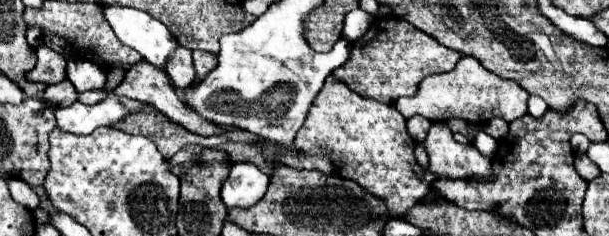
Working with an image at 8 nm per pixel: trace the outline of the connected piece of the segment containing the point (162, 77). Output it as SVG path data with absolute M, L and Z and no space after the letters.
M141 61L137 63L135 67L131 67L127 73L125 73L125 79L123 83L115 89L117 95L123 95L123 97L129 97L129 99L139 99L139 101L145 101L145 103L151 103L153 107L157 107L161 113L165 113L169 119L173 119L175 123L183 125L187 131L191 133L197 133L197 135L203 135L203 137L209 137L209 135L221 135L225 133L227 129L221 127L221 125L215 125L207 119L203 119L199 113L191 111L183 101L179 101L177 97L177 91L171 87L169 83L169 77L165 75L165 71L159 71L155 69L153 65L149 65L147 61Z

